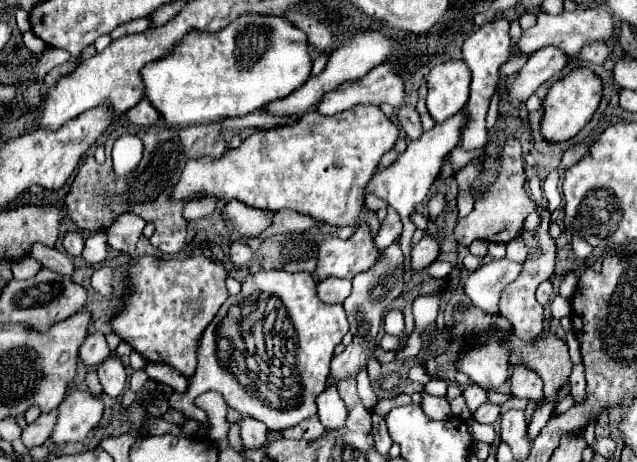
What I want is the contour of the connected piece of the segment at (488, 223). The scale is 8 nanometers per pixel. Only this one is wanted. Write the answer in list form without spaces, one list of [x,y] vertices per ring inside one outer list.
[[[508,139],[502,155],[500,155],[500,173],[496,183],[490,187],[490,191],[476,199],[474,209],[470,215],[466,215],[462,221],[456,223],[454,237],[460,245],[468,247],[474,239],[484,239],[490,243],[510,243],[518,239],[524,231],[524,219],[534,211],[534,201],[526,191],[526,171],[524,171],[524,161],[522,161],[522,151],[520,151],[520,141],[518,139]]]

